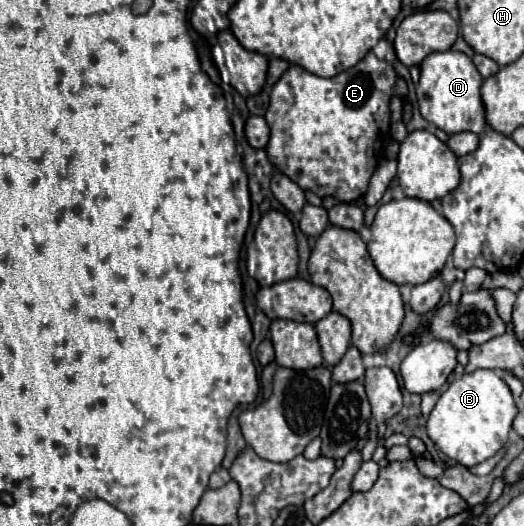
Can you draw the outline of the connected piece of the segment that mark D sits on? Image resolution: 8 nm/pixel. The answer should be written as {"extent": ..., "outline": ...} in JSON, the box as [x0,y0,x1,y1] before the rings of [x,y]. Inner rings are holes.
{"extent":[416,50,488,134],"outline":[[[456,50],[430,54],[420,64],[420,82],[416,86],[420,114],[446,134],[458,134],[458,132],[484,134],[488,128],[484,122],[480,86],[482,86],[482,76],[466,54]]]}

